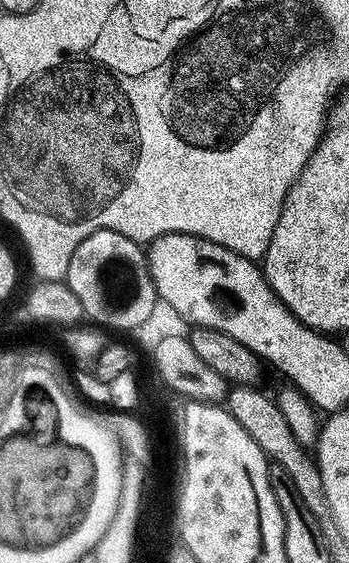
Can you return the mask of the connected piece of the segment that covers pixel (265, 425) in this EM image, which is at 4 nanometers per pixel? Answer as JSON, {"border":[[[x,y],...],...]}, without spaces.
{"border":[[[233,386],[224,400],[224,405],[234,420],[240,423],[240,427],[257,445],[267,458],[280,466],[292,478],[293,487],[297,495],[304,501],[305,508],[308,509],[312,517],[316,520],[316,525],[322,525],[324,519],[333,519],[327,497],[324,495],[323,479],[320,477],[319,469],[315,458],[309,453],[305,446],[297,441],[292,435],[288,422],[282,416],[275,400],[269,397],[258,387]]]}

